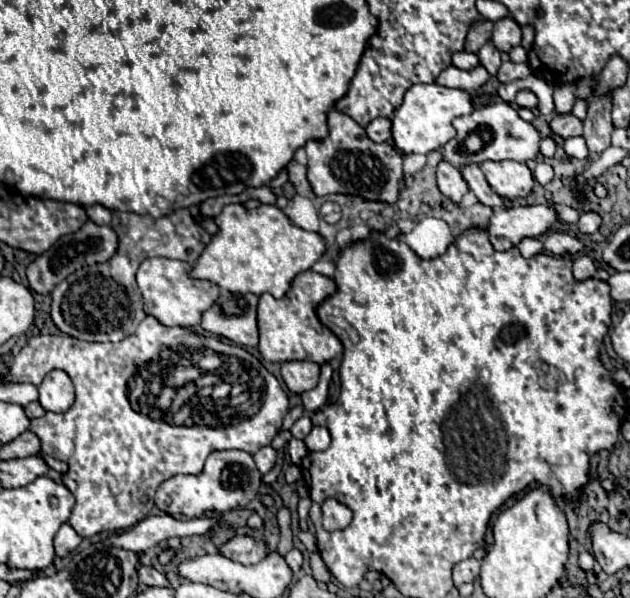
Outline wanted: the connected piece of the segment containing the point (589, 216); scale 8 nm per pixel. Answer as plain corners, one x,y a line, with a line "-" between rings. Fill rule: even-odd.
580,213
578,229
580,229
580,233
596,233
600,223
602,223
602,219
598,213

